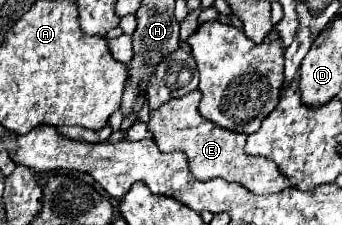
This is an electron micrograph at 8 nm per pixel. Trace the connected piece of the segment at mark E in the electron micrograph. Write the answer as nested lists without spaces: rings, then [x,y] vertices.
[[[195,89],[189,95],[181,99],[171,99],[169,103],[151,111],[151,119],[147,125],[161,151],[185,153],[189,161],[189,169],[197,179],[209,181],[221,177],[225,181],[241,183],[255,195],[279,193],[281,189],[287,189],[291,185],[291,181],[277,169],[277,165],[273,165],[273,161],[269,161],[267,157],[253,157],[245,153],[247,135],[225,131],[223,127],[203,119],[197,111],[199,101],[201,101],[201,93]]]

